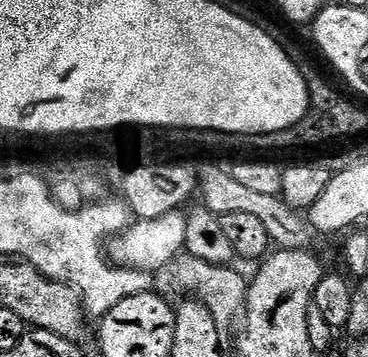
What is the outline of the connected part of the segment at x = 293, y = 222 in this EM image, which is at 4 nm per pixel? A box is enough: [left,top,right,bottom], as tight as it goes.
[198,168,314,249]

